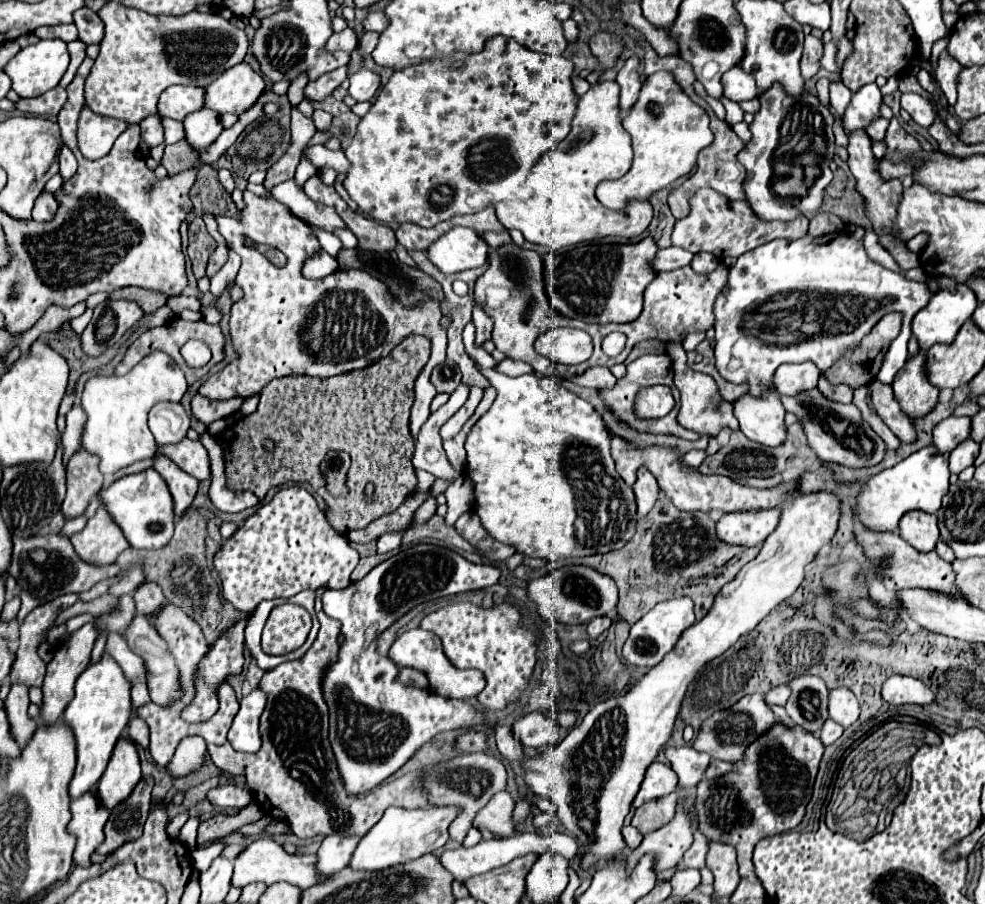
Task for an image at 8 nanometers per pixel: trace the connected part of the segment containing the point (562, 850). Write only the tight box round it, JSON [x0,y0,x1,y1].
[438,832,580,882]

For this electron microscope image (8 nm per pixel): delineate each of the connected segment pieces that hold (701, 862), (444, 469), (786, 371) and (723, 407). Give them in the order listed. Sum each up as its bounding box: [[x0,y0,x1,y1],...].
[[682,830,708,870],[412,384,468,482],[774,362,820,396],[667,343,738,436]]

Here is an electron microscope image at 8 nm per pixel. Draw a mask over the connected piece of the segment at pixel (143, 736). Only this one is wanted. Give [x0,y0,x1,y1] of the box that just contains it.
[128,716,150,748]

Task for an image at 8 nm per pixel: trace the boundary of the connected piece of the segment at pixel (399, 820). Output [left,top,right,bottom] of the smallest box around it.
[350,806,458,870]

